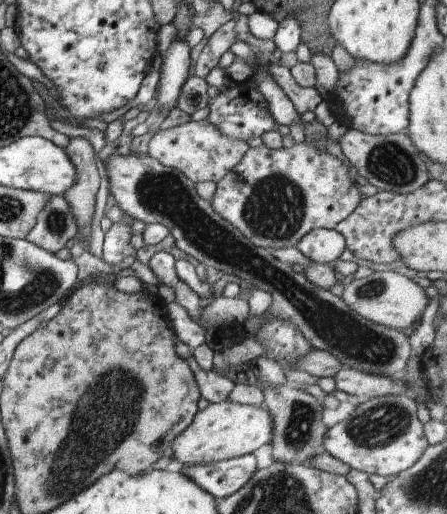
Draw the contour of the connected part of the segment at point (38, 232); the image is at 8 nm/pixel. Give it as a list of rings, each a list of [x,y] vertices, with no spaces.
[[[53,195],[48,196],[25,240],[53,255],[61,248],[67,247],[76,232],[67,202],[61,195]]]

